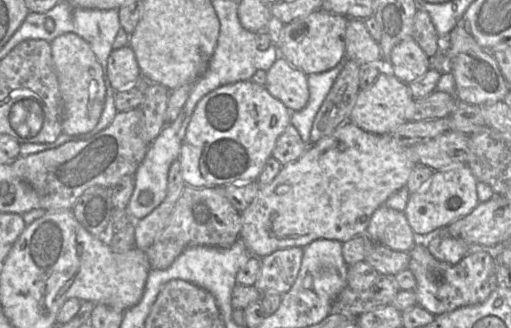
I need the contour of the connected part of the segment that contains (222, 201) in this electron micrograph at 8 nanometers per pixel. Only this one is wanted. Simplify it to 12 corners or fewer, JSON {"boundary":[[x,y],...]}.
{"boundary":[[185,186],[145,251],[151,269],[186,249],[231,247],[241,212],[223,187]]}

